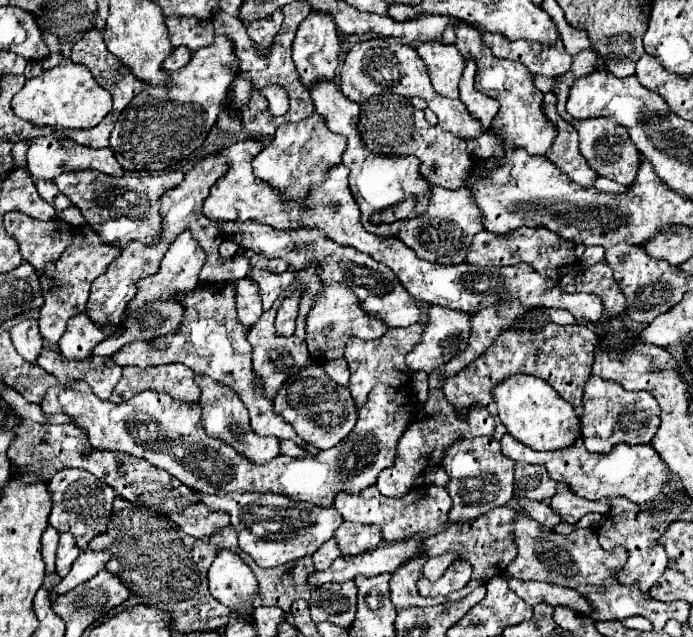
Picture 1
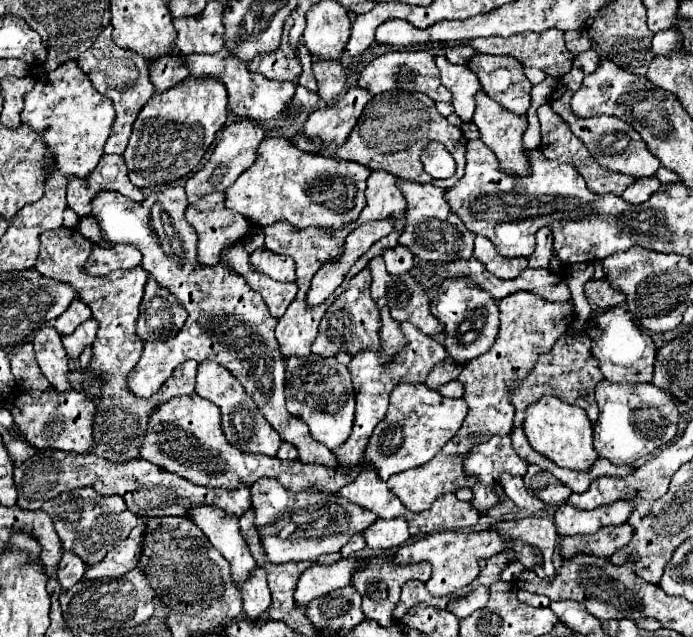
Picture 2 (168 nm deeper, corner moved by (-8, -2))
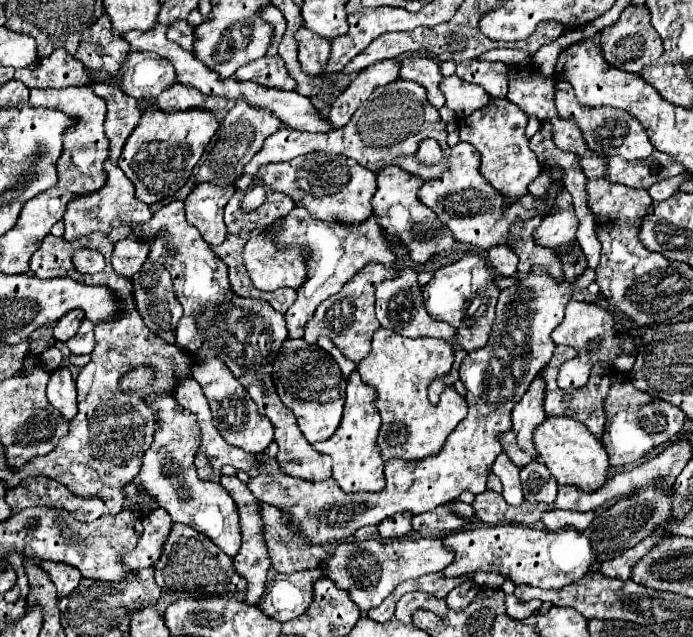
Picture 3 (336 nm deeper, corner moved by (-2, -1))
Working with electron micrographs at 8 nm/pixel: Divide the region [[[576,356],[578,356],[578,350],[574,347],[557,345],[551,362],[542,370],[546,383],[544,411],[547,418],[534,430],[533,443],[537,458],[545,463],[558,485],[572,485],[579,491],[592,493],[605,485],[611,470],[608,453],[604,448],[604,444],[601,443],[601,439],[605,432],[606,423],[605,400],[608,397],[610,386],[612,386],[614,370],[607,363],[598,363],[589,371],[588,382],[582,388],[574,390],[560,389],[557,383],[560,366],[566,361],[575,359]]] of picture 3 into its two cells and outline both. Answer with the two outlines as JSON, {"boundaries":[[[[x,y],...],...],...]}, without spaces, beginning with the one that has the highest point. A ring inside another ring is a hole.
{"boundaries":[[[[557,345],[551,362],[546,368],[543,368],[543,378],[545,378],[546,383],[544,411],[547,417],[563,416],[579,421],[579,424],[583,424],[592,435],[601,440],[606,423],[605,400],[608,397],[610,386],[612,386],[614,370],[607,363],[598,363],[589,371],[588,382],[582,388],[574,390],[560,389],[557,383],[560,366],[566,361],[575,359],[576,356],[578,356],[578,350],[574,347]]],[[[555,416],[543,420],[533,434],[537,458],[544,462],[558,485],[572,485],[579,491],[592,493],[605,485],[611,470],[604,444],[579,421]]]]}

